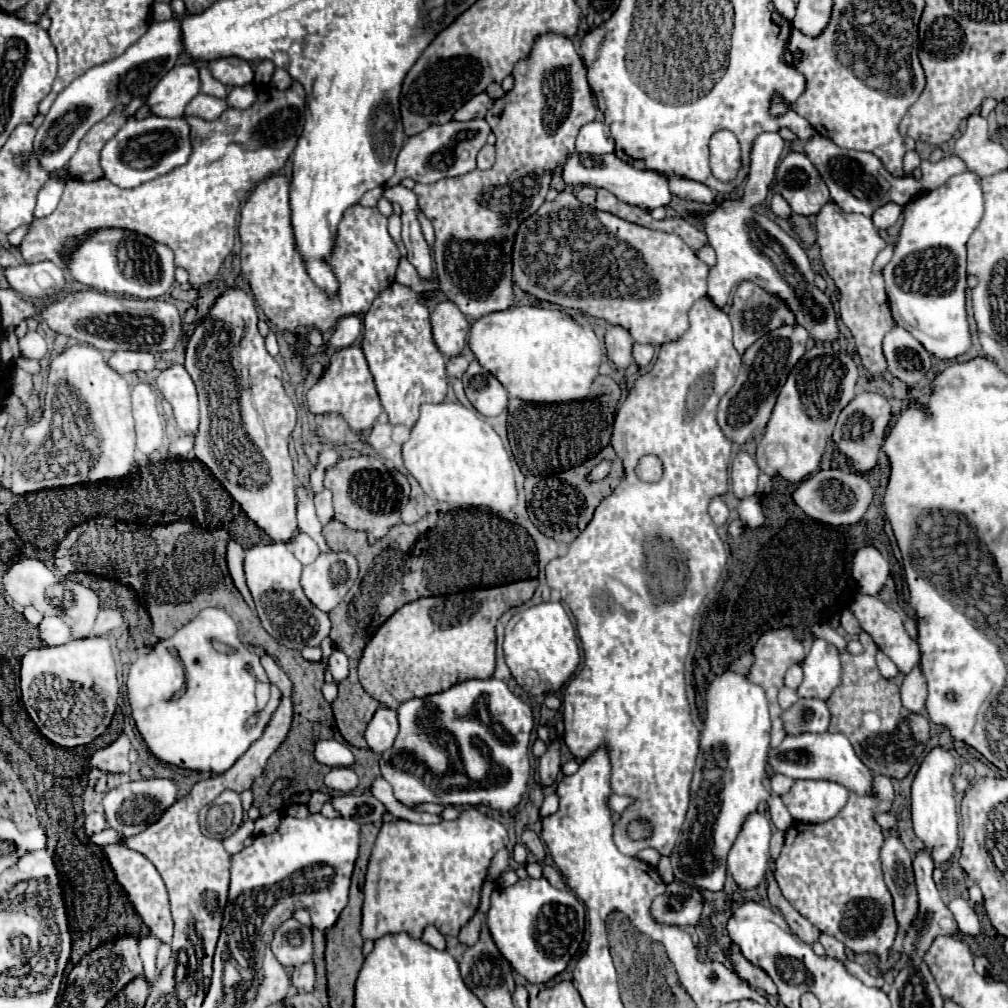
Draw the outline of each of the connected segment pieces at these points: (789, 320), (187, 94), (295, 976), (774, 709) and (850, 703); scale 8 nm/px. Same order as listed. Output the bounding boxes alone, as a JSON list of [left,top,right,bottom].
[[728,282,796,354],[144,64,200,118],[292,962,316,992],[750,628,804,748],[826,632,930,780]]

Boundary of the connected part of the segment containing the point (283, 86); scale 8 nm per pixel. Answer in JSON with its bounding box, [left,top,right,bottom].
[272,68,292,90]

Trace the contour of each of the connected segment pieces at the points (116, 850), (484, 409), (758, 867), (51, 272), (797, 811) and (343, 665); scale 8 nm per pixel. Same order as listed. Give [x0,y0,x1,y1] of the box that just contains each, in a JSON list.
[[104,844,172,944],[462,360,508,416],[728,812,772,888],[4,262,66,298],[782,780,848,822],[328,650,348,682]]

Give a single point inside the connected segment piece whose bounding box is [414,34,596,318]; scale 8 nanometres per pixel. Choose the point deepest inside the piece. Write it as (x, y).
(475, 216)

